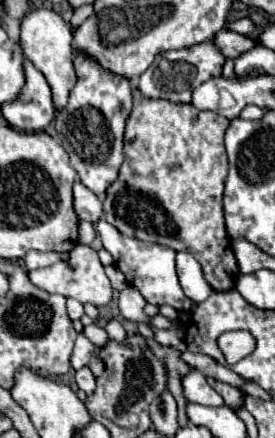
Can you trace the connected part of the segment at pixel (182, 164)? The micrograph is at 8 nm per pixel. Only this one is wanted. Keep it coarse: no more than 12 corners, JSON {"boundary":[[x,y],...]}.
{"boundary":[[132,87],[104,217],[188,251],[214,291],[230,121]]}

